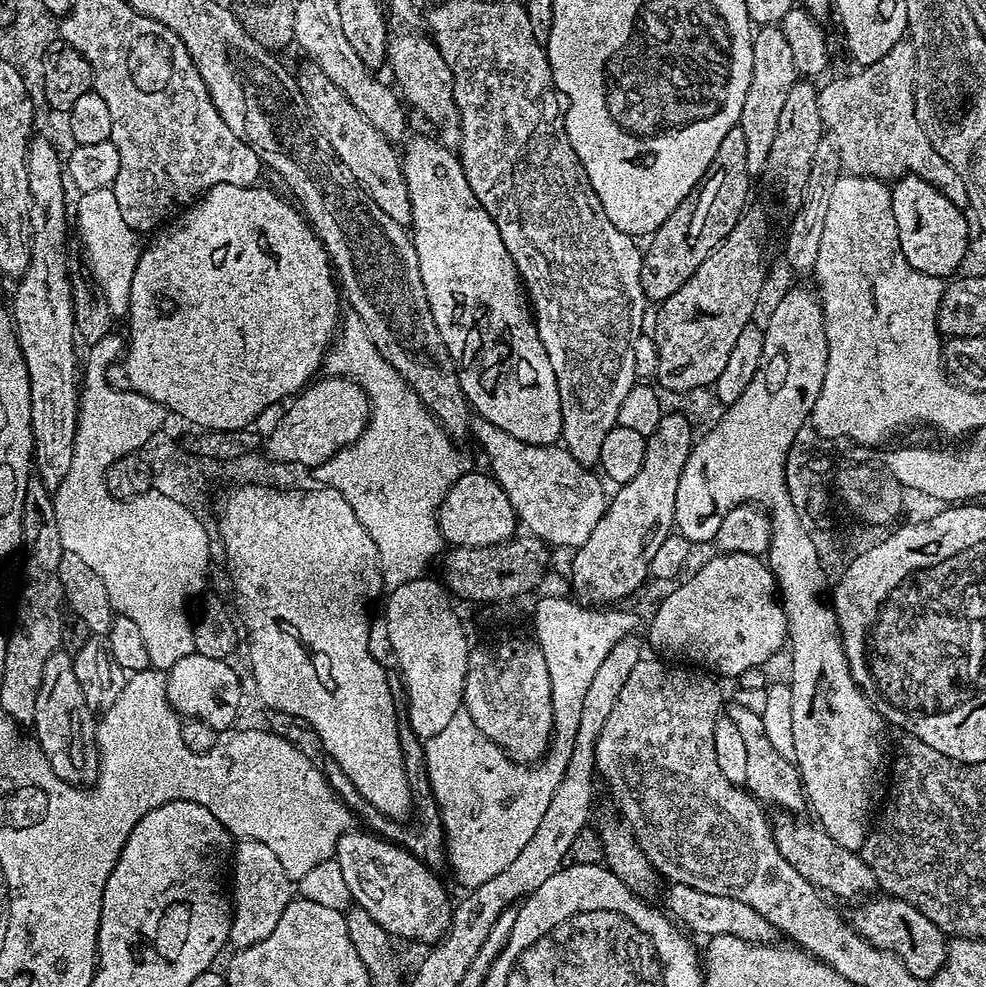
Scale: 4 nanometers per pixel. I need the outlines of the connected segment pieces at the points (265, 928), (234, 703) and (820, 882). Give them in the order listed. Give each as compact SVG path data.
M240 840L234 848L234 859L230 864L230 899L232 901L232 925L228 939L236 950L250 948L270 938L274 926L278 926L278 918L282 918L282 910L294 898L293 881L288 879L286 870L282 870L282 862L278 862L278 854L270 850L264 842Z
M191 652L186 658L178 658L174 666L167 669L168 701L181 717L189 720L201 720L214 726L217 734L229 731L235 722L238 707L240 680L234 674L226 660L206 658L197 652Z
M780 814L777 820L773 819L772 836L776 840L778 854L782 854L782 858L786 858L786 862L790 862L790 866L794 866L794 870L798 870L798 874L806 878L806 882L810 882L829 897L841 896L844 900L853 899L852 901L868 894L863 892L877 887L870 866L866 866L859 852L851 852L846 850L846 846L838 846L838 842L834 842L834 838L830 838L830 834L826 834L819 823L811 819L808 821L795 818L797 817L792 814Z

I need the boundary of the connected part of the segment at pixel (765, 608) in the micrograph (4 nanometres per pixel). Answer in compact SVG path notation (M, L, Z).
M729 552L712 554L712 557L690 576L681 579L675 585L676 592L670 593L657 606L656 613L648 624L648 640L654 647L665 648L672 656L689 656L693 665L717 677L732 678L739 677L742 670L767 665L767 660L780 647L785 647L788 619L784 616L784 606L778 599L776 577L761 557L741 556Z

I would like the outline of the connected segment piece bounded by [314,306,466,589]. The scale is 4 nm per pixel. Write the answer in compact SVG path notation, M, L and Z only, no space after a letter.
M351 306L345 307L342 312L342 319L338 325L338 335L333 339L326 357L326 372L328 376L342 376L349 380L353 380L363 388L364 393L368 396L368 425L362 430L362 434L350 446L346 446L338 454L334 454L334 458L330 458L326 463L318 465L314 470L314 476L317 476L321 485L338 490L338 494L342 494L342 498L346 498L346 502L350 502L350 510L354 510L354 514L358 514L358 522L362 522L362 526L366 526L366 530L370 534L370 538L374 538L374 546L378 550L378 558L380 559L380 578L381 581L389 589L402 586L411 580L421 579L425 575L424 572L428 568L428 563L432 559L441 555L442 549L445 547L446 541L443 533L440 532L440 522L438 513L440 505L443 504L446 494L452 488L452 483L459 477L463 476L466 471L464 460L460 457L460 452L455 448L453 437L440 425L439 420L429 412L423 402L418 398L415 390L401 378L398 370L394 370L394 366L390 366L390 362L386 362L383 354L374 346L374 342L370 338L370 334L366 330L366 326L362 322L362 318L358 318L358 314Z

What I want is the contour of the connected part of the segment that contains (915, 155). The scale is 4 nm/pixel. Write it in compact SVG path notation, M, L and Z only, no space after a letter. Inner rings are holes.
M911 39L898 41L878 62L856 71L860 72L845 80L832 80L819 89L824 127L838 150L841 169L853 176L885 182L895 182L907 175L917 176L946 194L954 206L967 209L966 185L958 170L930 146L930 138L926 138L926 130L922 130L922 122L918 122L916 47Z

